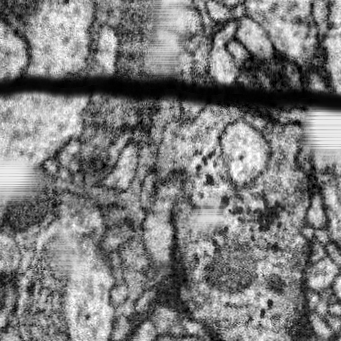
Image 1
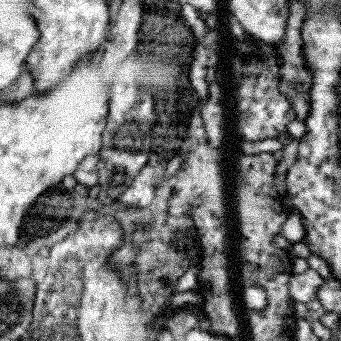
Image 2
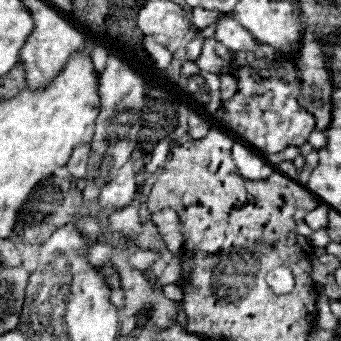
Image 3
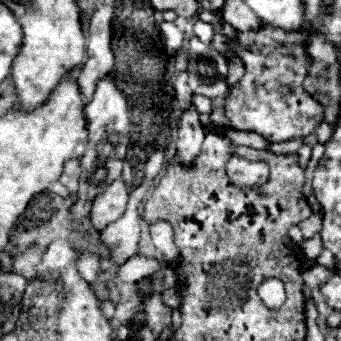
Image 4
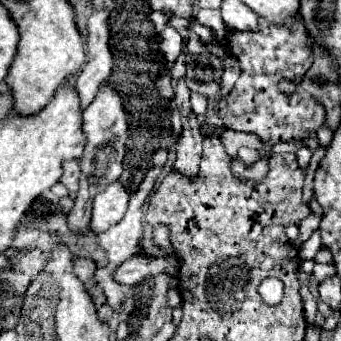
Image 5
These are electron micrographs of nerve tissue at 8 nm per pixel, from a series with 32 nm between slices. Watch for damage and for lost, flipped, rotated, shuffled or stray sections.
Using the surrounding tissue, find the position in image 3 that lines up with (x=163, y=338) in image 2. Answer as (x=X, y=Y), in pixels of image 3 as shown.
(x=149, y=331)

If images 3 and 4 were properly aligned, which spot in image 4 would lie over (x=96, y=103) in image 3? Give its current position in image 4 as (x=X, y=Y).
(x=86, y=120)

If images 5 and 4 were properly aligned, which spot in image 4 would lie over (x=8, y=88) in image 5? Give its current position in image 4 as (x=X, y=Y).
(x=8, y=88)

